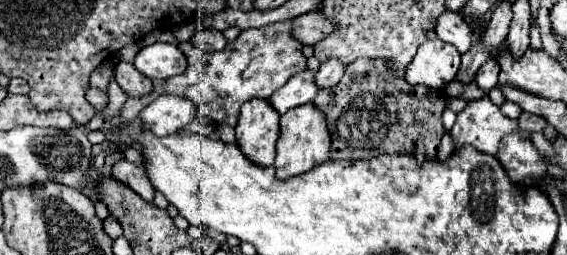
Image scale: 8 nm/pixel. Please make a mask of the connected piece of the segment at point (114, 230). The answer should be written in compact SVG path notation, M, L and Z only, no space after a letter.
M109 215L109 217L103 221L103 227L105 227L105 231L109 233L111 239L117 239L119 235L123 235L123 227L121 227L121 223L119 223L113 215Z

